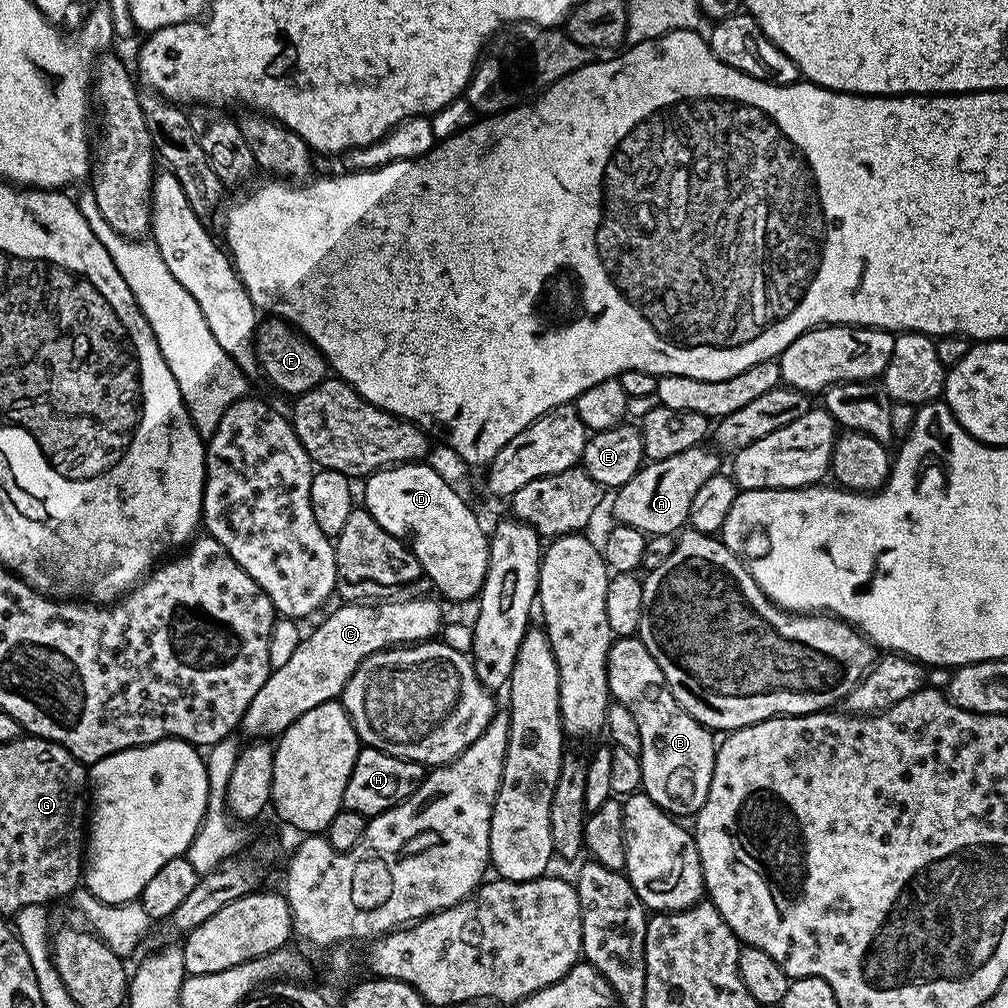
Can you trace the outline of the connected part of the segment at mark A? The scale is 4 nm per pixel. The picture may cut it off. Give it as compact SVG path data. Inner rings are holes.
M697 446L674 454L674 458L662 458L645 463L639 472L621 488L615 489L612 500L612 516L616 524L639 528L648 536L672 536L688 524L690 502L694 494L702 490L706 478L721 471L721 457L711 447Z

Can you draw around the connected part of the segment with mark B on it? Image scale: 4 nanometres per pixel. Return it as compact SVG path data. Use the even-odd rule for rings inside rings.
M622 636L612 641L612 649L608 655L608 691L611 699L618 704L624 704L626 710L630 710L634 714L634 722L638 722L638 738L640 739L640 783L642 791L658 805L661 810L668 813L673 818L684 818L680 816L695 817L700 807L706 802L706 794L710 794L710 778L714 774L714 762L716 761L717 741L712 741L713 733L704 725L692 717L685 708L681 708L678 701L674 698L674 694L668 689L668 685L664 682L662 670L658 670L658 662L654 662L654 658L650 658L650 650L646 650L646 646L636 636Z

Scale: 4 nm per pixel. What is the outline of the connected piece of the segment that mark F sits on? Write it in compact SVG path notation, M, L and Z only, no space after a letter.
M268 316L256 325L256 362L259 371L280 392L289 392L292 398L318 386L329 375L328 361L312 345L307 336L293 328L279 316Z

